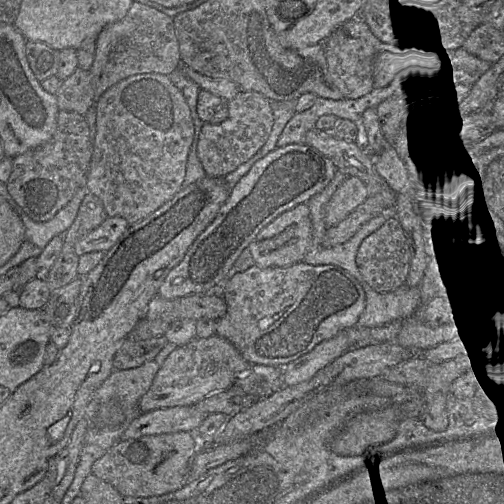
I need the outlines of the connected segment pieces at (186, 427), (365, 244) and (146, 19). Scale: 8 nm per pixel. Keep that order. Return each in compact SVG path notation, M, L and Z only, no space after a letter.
M195 405L175 406L141 413L128 424L121 436L121 441L145 435L179 431L196 433L205 417L206 415L199 411Z
M395 214L361 243L356 263L364 280L379 292L391 292L406 284L412 259L411 244Z
M133 2L123 19L106 25L96 38L94 62L90 69L95 98L99 99L111 86L130 76L146 73L169 76L180 66L181 57L173 18L150 6Z

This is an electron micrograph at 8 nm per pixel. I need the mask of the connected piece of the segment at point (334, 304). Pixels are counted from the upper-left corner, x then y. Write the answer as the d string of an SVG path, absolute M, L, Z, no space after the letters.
M302 261L287 267L261 268L254 264L243 272L232 273L223 284L221 296L226 303L227 310L225 315L217 320L216 334L230 341L251 366L285 366L289 362L311 351L322 341L331 339L339 332L356 326L366 306L366 295L362 285L346 270L335 265L314 266Z

